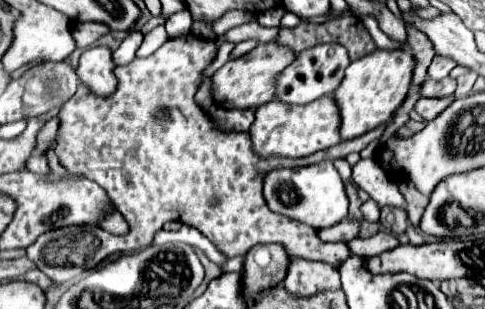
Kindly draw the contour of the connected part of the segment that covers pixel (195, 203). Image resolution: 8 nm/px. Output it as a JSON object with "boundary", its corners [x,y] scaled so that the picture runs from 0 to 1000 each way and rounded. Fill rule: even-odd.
{"boundary":[[[390,107],[344,126],[315,178],[274,191],[266,210],[241,217],[245,288],[233,314],[192,314],[192,301],[167,275],[167,288],[126,346],[126,437],[113,469],[122,528],[134,547],[146,547],[146,560],[167,560],[171,573],[204,592],[241,663],[241,683],[254,702],[270,702],[274,748],[266,761],[229,761],[196,728],[151,728],[89,754],[64,799],[56,799],[56,838],[64,838],[105,909],[146,909],[171,877],[200,864],[233,819],[299,806],[340,715],[373,715],[410,741],[468,832],[505,825],[518,799],[542,786],[575,786],[592,825],[678,851],[687,864],[703,858],[720,832],[720,799],[711,786],[666,786],[658,780],[654,748],[637,741],[637,728],[621,728],[616,715],[563,689],[551,670],[542,644],[542,579],[563,547],[600,534],[600,521],[538,521],[538,508],[522,508],[513,482],[513,430],[447,424],[435,385],[402,333],[398,307],[414,275],[414,230],[439,197],[439,184],[439,133],[423,133]]]}

